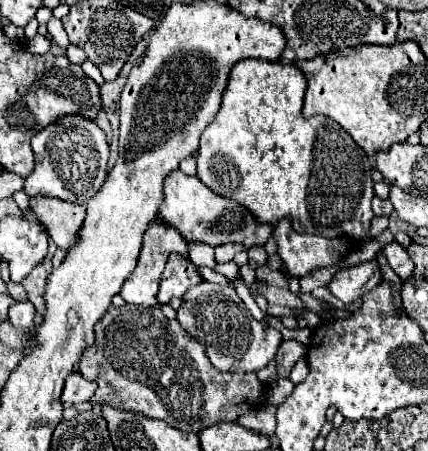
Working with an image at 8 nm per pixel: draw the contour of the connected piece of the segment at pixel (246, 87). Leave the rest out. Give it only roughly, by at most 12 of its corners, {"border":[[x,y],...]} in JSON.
{"border":[[244,59],[198,179],[298,233],[364,239],[372,165],[302,115],[296,65]]}

